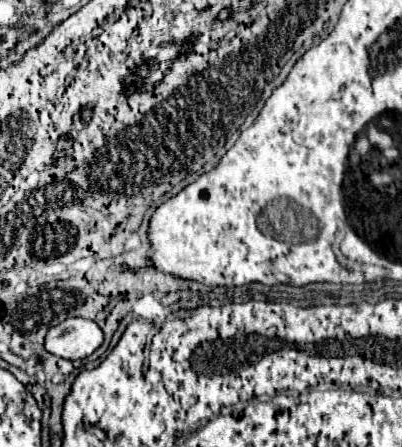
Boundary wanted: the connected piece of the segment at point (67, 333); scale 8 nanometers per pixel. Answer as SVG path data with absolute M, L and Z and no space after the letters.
M67 318L47 332L45 350L65 360L83 360L91 356L101 342L103 332L93 320Z

